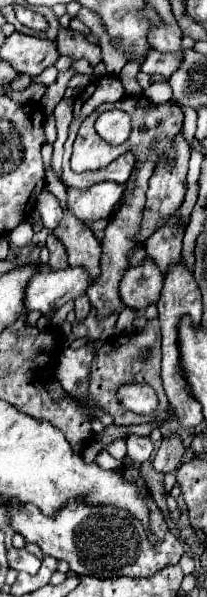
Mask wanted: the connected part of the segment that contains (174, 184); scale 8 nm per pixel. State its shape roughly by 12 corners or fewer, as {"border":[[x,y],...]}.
{"border":[[176,138],[176,166],[150,178],[140,232],[142,244],[184,202],[190,146]]}

